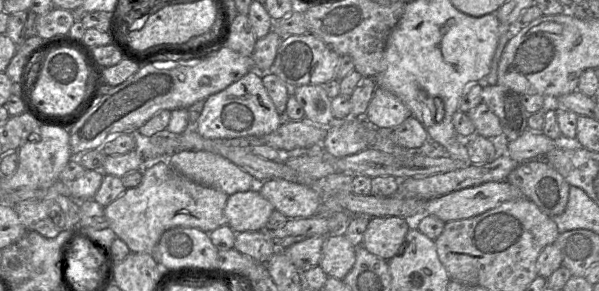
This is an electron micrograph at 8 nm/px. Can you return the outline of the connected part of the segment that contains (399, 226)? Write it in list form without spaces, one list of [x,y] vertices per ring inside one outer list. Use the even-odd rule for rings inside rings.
[[[399,216],[371,217],[364,232],[362,246],[388,261],[398,255],[412,224],[414,221]]]

